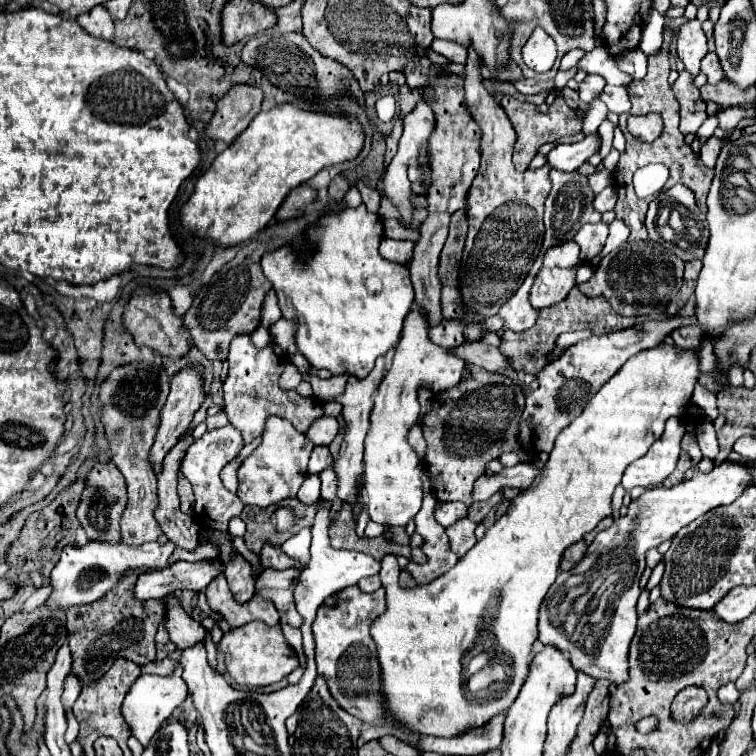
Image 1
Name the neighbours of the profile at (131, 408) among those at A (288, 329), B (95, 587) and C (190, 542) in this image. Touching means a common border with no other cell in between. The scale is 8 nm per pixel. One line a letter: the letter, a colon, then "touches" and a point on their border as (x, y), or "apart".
A: apart
B: touches (138, 545)
C: touches (157, 505)

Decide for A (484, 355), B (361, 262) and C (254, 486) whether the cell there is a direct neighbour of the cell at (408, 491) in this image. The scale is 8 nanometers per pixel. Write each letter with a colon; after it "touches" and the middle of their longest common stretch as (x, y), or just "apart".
A: touches (456, 356)
B: touches (402, 326)
C: apart

